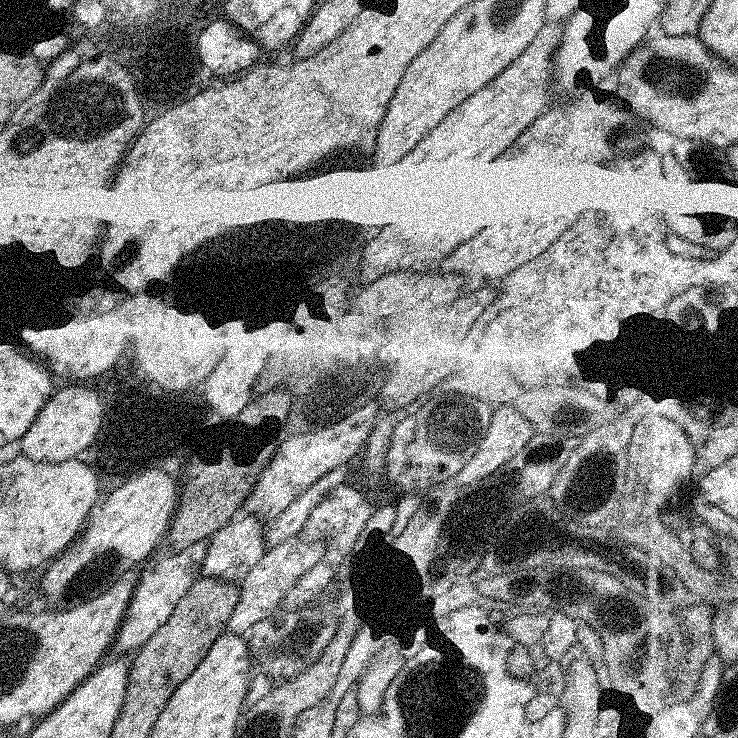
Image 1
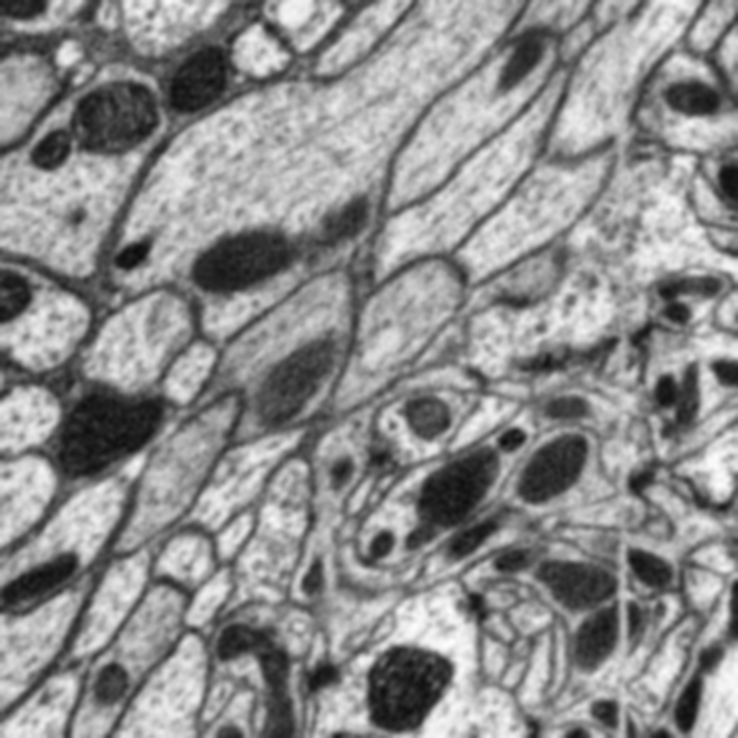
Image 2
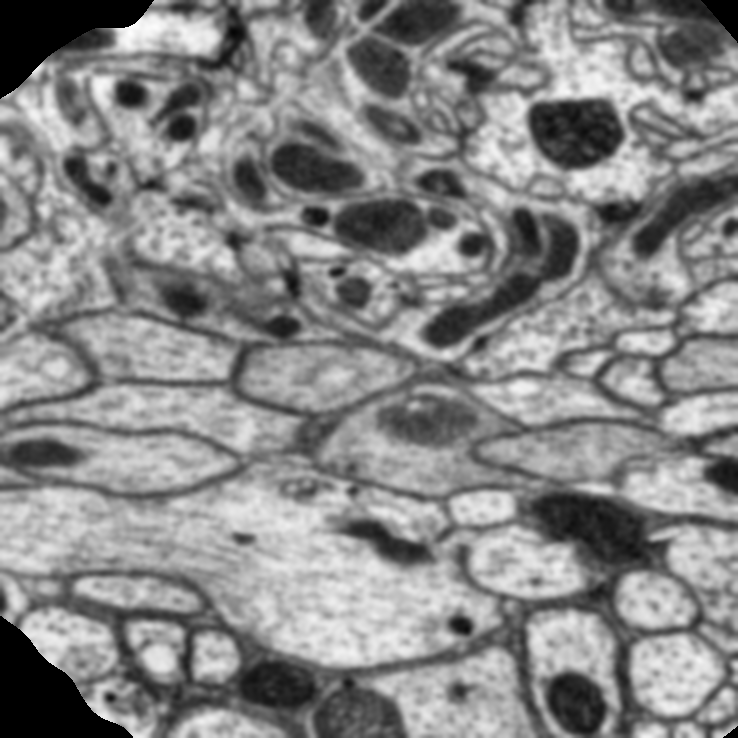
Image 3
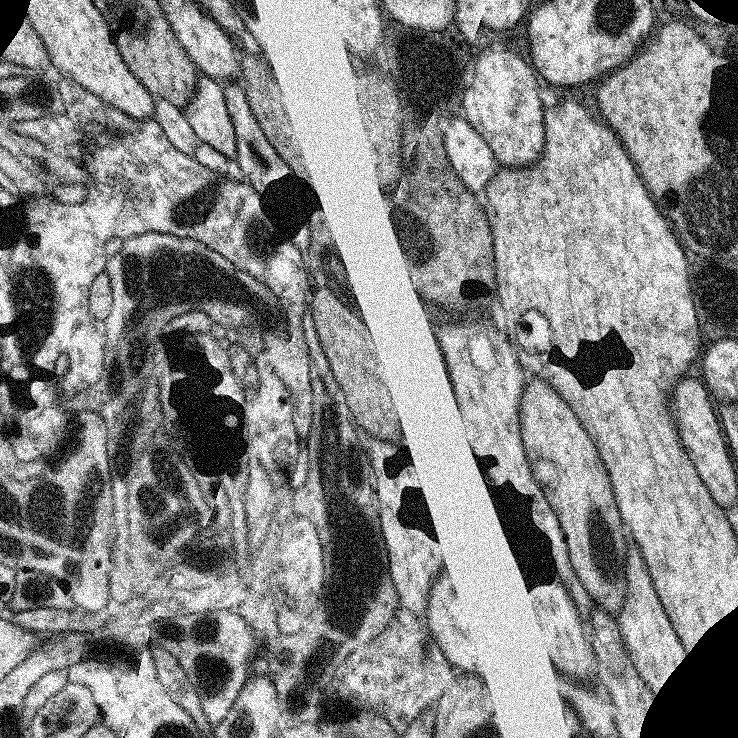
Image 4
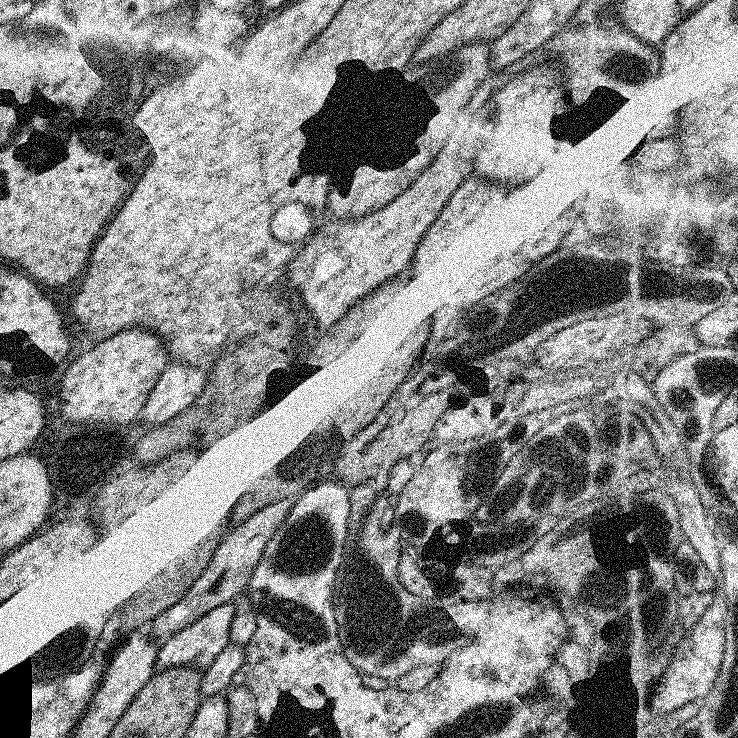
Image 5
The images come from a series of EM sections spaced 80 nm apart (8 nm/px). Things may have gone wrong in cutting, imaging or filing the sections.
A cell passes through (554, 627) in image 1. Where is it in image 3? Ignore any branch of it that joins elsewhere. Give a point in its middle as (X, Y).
(576, 126)

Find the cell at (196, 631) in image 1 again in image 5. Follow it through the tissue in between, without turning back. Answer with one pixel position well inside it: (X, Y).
(162, 715)

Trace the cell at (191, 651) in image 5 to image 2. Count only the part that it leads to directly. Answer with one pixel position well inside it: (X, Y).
(188, 560)

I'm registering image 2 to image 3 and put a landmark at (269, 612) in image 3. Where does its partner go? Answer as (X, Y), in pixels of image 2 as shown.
(258, 124)

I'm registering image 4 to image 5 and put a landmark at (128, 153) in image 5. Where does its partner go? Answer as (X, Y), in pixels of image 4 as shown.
(682, 206)

